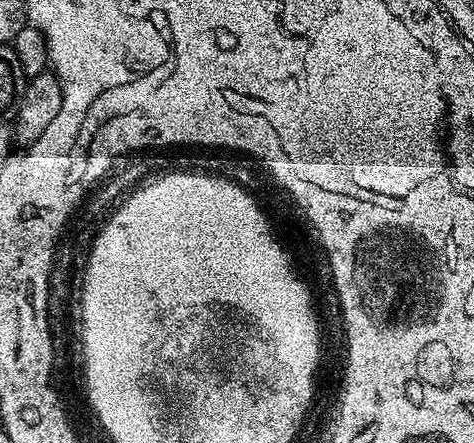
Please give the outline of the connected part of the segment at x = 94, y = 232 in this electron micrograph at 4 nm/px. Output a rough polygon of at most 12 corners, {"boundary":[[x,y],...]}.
{"boundary":[[138,145],[110,153],[48,246],[46,277],[90,277],[108,219],[138,197]]}

